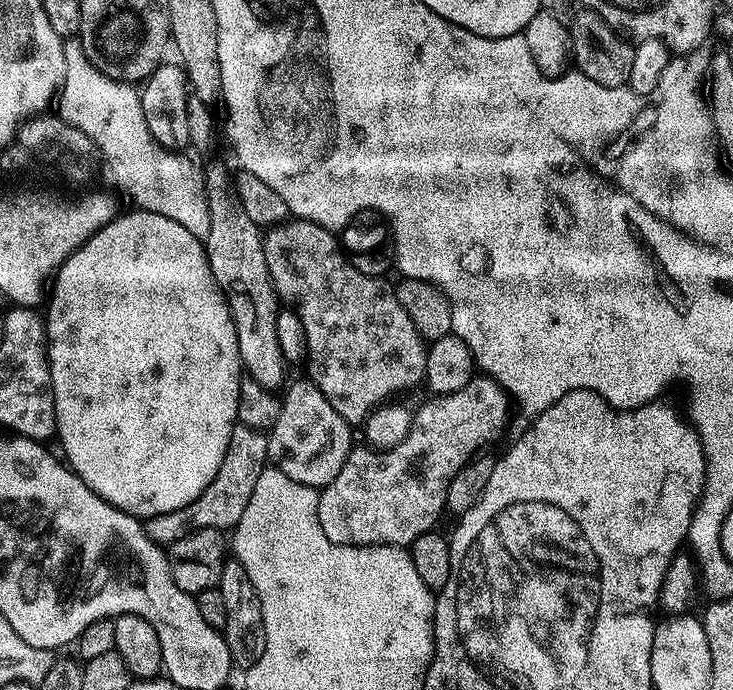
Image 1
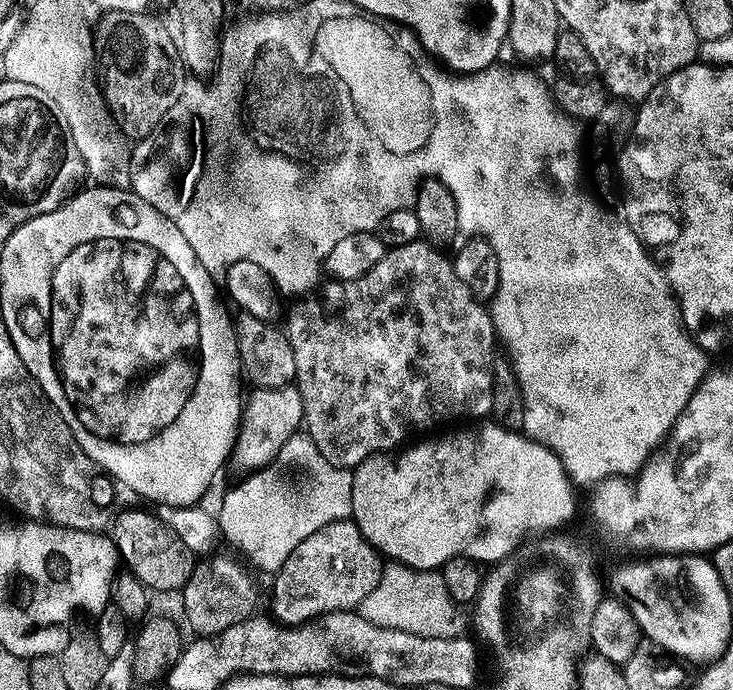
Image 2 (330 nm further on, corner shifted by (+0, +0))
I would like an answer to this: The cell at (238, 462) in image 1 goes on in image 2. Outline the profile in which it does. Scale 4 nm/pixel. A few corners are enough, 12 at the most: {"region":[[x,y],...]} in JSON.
{"region":[[295,386],[252,388],[230,463],[271,464],[304,423]]}

